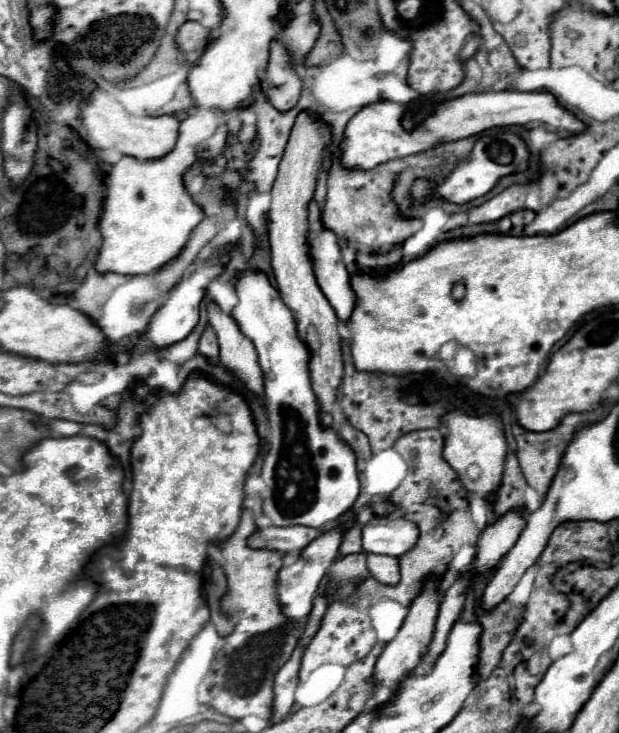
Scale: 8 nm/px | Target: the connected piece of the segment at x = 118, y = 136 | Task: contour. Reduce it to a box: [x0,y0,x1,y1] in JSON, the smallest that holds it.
[82,88,180,162]

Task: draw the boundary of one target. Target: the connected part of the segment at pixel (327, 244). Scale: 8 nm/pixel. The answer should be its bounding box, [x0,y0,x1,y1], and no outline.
[308,230,354,322]

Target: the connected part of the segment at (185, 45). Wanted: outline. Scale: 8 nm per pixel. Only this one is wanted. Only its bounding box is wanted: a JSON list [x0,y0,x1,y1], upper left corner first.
[176,22,212,52]

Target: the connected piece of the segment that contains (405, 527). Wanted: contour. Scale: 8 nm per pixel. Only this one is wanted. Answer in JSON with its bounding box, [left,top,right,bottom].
[362,518,418,556]

